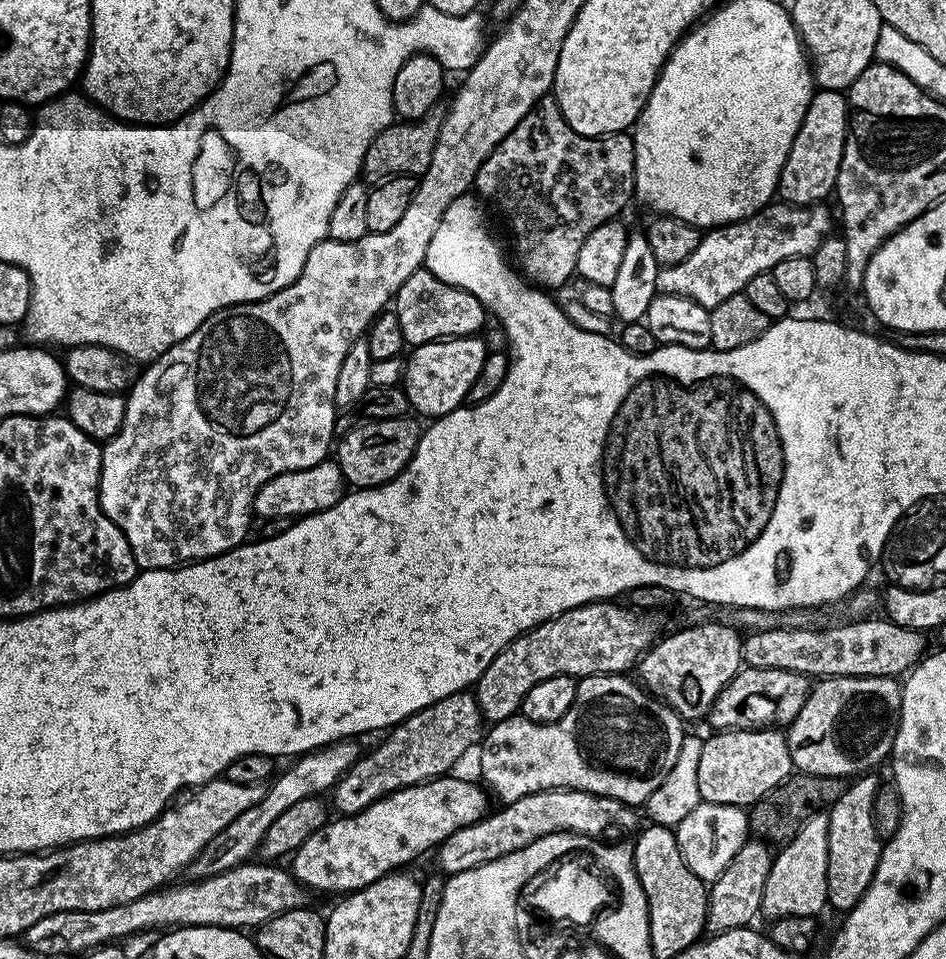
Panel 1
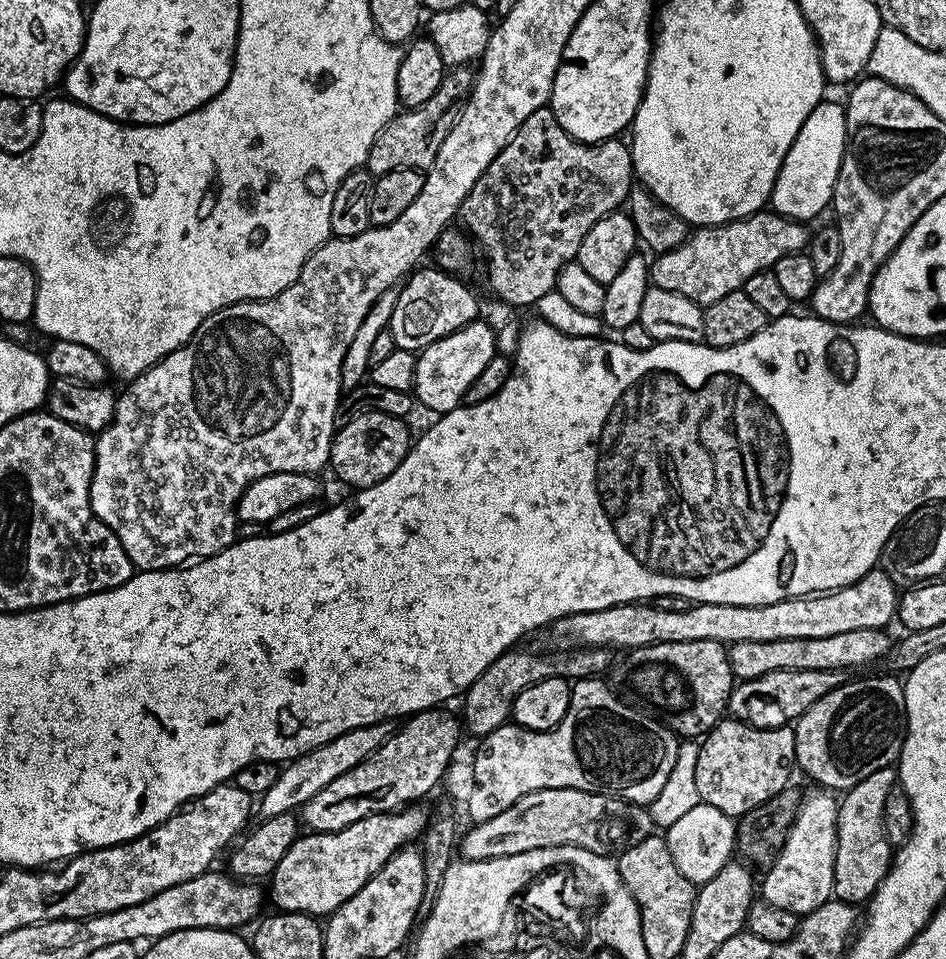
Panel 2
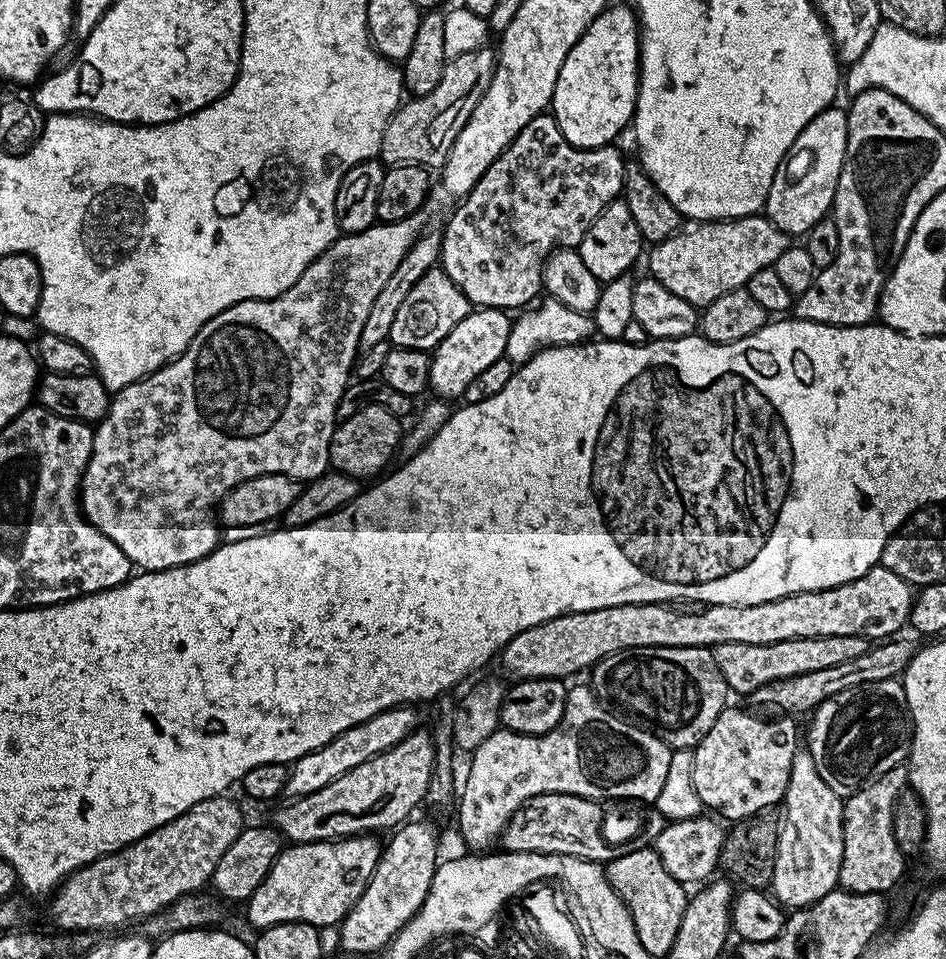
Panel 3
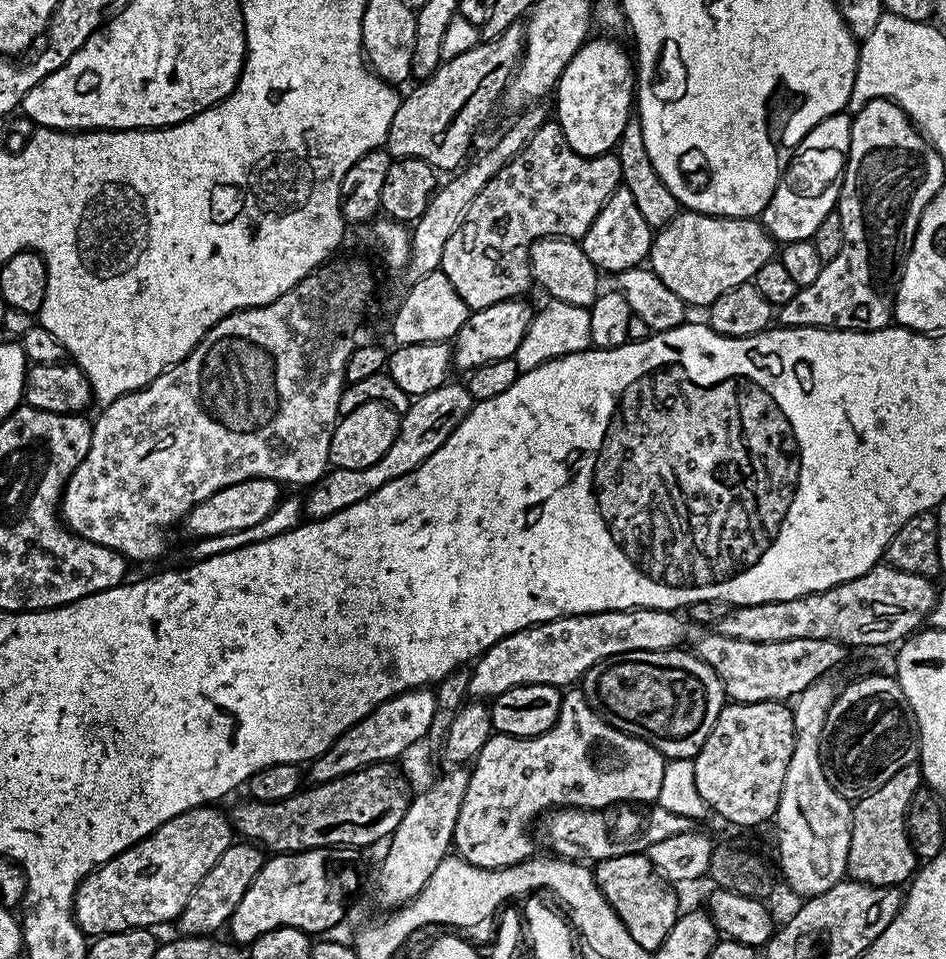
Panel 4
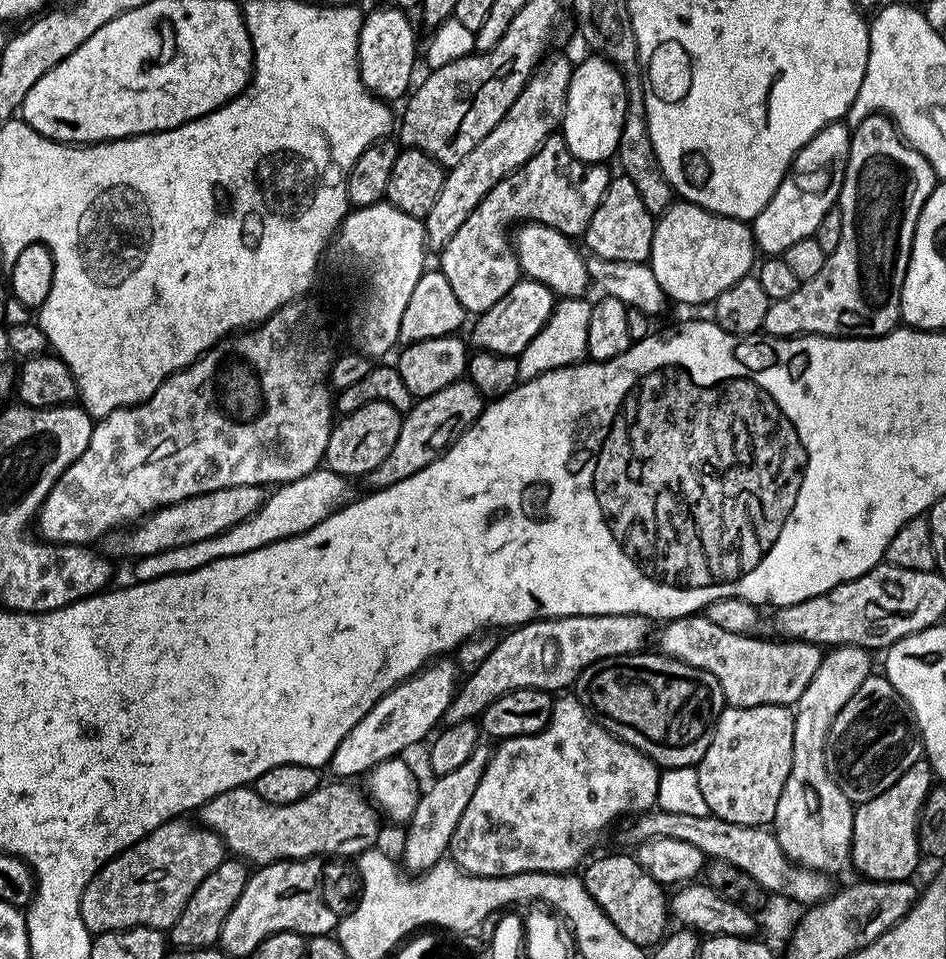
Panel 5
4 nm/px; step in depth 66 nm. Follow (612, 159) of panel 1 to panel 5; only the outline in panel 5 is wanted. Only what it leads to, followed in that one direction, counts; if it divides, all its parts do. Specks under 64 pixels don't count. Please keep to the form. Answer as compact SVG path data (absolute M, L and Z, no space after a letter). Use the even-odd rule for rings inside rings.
M553 134L546 138L544 145L523 168L492 187L490 194L478 202L470 218L462 222L454 238L450 238L439 253L438 270L446 282L450 282L465 313L479 314L490 310L498 298L506 298L506 294L510 294L512 287L522 279L520 263L510 239L510 229L517 222L545 224L569 238L583 237L590 226L590 218L594 218L594 210L598 210L598 202L602 202L602 194L606 194L610 179L610 172L606 169L604 164L585 164L582 160L575 160L563 135Z

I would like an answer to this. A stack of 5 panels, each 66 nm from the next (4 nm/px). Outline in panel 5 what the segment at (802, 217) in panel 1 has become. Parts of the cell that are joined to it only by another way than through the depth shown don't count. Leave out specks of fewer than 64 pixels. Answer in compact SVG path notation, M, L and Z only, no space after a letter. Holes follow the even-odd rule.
M673 202L655 225L647 263L652 265L654 278L658 278L658 286L662 286L669 301L711 305L724 290L749 275L757 263L752 229L743 220L719 216L697 204Z

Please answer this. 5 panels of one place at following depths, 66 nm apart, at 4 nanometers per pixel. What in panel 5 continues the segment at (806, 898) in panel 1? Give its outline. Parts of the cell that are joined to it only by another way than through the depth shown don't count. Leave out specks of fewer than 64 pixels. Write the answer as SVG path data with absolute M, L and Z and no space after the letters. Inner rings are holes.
M842 644L825 651L824 661L818 666L818 674L814 674L814 678L810 678L810 686L806 686L802 698L796 701L794 705L794 750L792 751L792 761L790 762L790 774L786 778L786 786L782 786L782 798L778 798L774 833L778 842L781 844L782 850L787 854L789 859L792 860L793 864L800 865L804 868L812 868L815 872L833 874L832 872L838 871L843 864L847 865L852 855L852 814L854 805L852 801L846 798L846 794L842 794L842 790L838 790L834 778L828 773L828 767L826 766L826 742L830 734L830 726L834 726L834 718L838 718L838 710L842 710L842 706L846 706L846 702L850 702L854 690L858 690L858 686L862 686L862 682L866 682L866 678L873 675L872 656L873 653L869 651L869 649L859 648L854 644Z

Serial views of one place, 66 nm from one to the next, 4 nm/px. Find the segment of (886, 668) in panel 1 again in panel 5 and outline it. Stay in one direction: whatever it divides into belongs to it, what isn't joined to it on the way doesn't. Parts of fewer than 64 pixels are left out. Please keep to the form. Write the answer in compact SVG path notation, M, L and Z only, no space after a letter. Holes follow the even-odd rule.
M702 614L679 616L661 628L664 629L660 632L659 651L714 674L714 678L718 678L718 686L722 686L725 701L734 708L763 704L795 705L824 661L821 645L807 644L805 640L759 640L756 634L734 634L730 630L722 630L722 626L714 626L714 622Z

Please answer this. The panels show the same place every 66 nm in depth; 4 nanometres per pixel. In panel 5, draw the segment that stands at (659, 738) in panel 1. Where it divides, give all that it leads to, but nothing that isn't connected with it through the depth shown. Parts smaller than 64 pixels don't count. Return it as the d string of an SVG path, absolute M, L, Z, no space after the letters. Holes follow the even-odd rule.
M561 695L553 703L552 716L541 732L501 740L495 747L496 752L494 748L494 751L488 757L486 774L482 774L482 782L478 782L478 790L474 790L474 794L470 798L470 806L466 806L466 810L462 810L462 818L458 818L458 826L448 843L447 855L452 863L457 864L460 869L470 876L513 876L514 874L526 874L527 872L571 873L576 870L576 867L578 867L577 869L581 867L580 859L587 854L588 843L591 842L592 836L598 835L603 828L610 827L619 816L633 815L632 817L635 817L637 814L646 813L644 811L647 808L650 808L650 810L656 808L656 795L658 794L661 769L647 754L612 735L575 695Z

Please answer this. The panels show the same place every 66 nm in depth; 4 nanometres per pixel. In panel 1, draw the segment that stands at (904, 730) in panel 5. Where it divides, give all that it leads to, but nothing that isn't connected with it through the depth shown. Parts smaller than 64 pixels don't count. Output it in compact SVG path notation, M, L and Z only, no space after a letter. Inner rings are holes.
M830 676L820 678L811 685L808 697L806 698L806 706L802 706L802 710L798 714L798 718L794 718L791 724L787 725L786 735L788 738L788 749L790 750L790 758L792 759L793 769L797 773L805 776L843 776L845 778L856 778L861 774L868 774L873 771L875 764L880 764L889 759L892 754L892 743L896 737L896 725L900 723L900 707L902 706L902 684L899 679L891 676Z

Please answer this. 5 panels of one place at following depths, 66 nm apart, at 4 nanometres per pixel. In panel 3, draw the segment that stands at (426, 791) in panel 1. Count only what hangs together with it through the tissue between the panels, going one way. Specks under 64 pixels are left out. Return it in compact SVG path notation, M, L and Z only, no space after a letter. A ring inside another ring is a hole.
M375 835L348 836L344 840L323 840L309 844L289 843L281 851L280 857L274 862L270 874L254 890L254 894L246 901L248 920L256 927L263 930L275 924L298 922L299 924L312 924L315 928L327 930L328 927L339 925L344 915L356 905L356 900L364 892L376 863L380 860L382 844Z

